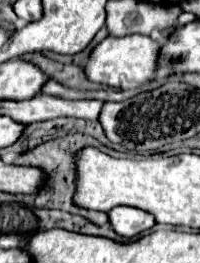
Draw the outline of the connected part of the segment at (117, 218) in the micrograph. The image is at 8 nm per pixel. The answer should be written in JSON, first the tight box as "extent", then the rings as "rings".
{"extent":[107,207,155,237],"rings":[[[115,207],[107,215],[111,221],[111,227],[123,237],[141,235],[143,231],[149,231],[155,225],[155,217],[151,213],[145,213],[133,207]]]}

